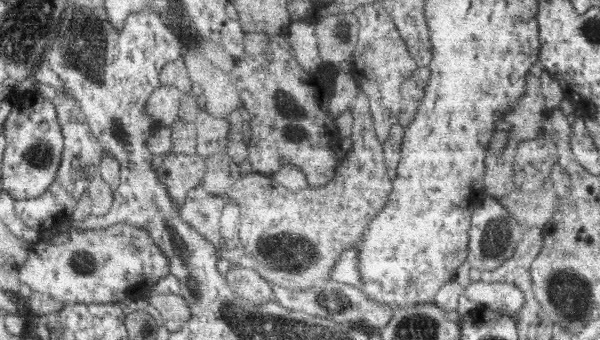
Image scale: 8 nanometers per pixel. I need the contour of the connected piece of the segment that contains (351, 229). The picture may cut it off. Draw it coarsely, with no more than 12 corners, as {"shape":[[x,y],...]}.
{"shape":[[368,95],[328,184],[237,178],[239,237],[272,286],[331,281],[388,204]]}

